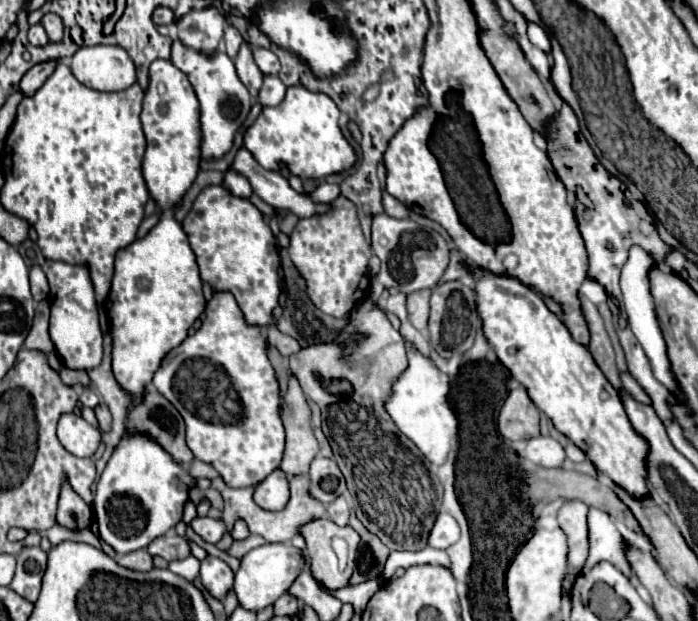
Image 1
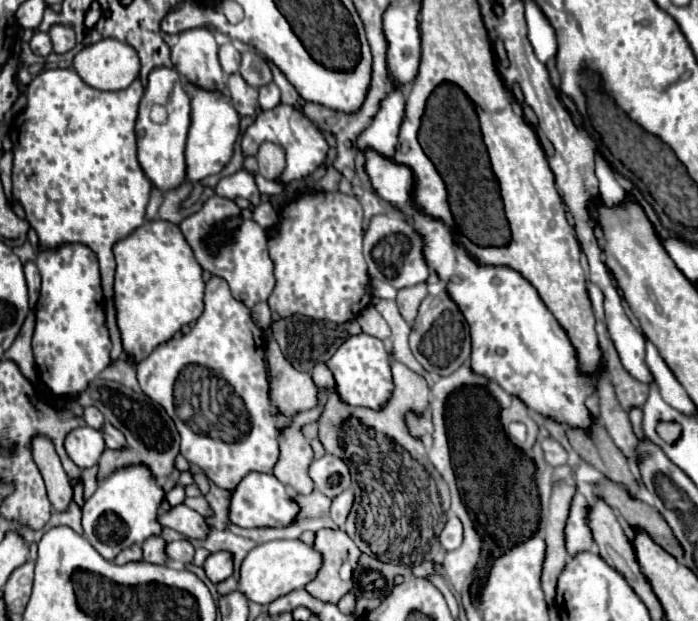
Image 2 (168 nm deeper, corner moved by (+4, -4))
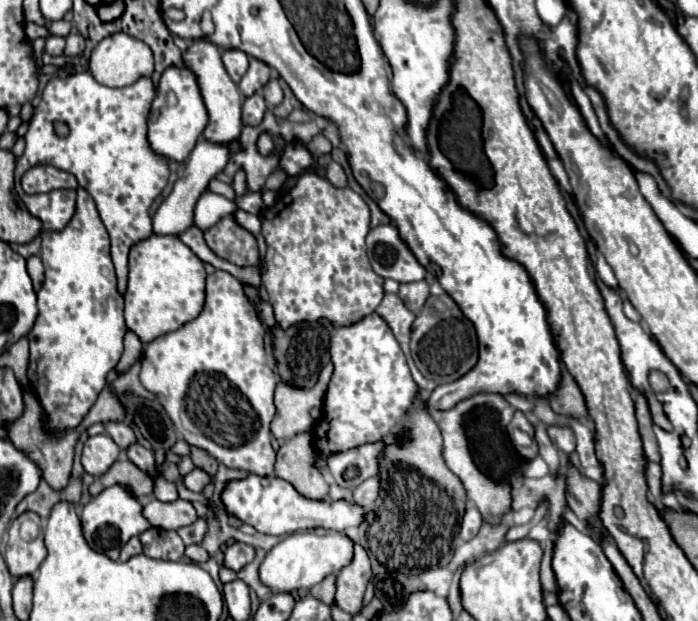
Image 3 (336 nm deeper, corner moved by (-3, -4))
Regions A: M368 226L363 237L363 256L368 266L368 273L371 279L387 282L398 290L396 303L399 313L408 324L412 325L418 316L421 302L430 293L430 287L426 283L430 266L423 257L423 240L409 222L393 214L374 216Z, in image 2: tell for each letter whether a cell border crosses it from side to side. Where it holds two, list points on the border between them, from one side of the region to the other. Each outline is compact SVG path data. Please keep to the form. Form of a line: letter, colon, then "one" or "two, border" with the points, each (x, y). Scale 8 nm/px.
A: two, border (425, 283), (419, 282), (408, 285), (398, 291)

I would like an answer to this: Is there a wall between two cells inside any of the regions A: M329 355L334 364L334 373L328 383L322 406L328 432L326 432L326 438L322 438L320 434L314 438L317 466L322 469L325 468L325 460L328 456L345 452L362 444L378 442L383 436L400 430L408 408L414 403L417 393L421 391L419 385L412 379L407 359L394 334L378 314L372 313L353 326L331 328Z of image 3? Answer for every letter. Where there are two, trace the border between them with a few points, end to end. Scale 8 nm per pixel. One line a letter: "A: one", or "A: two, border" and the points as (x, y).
A: one

